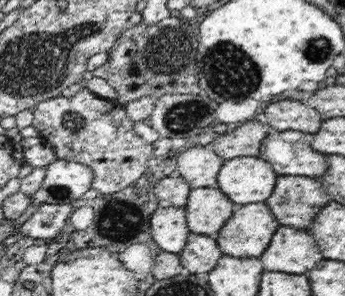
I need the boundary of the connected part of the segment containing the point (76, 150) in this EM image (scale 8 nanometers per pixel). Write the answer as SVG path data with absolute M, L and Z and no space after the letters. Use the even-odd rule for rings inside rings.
M82 88L73 98L56 97L38 103L35 107L31 126L37 131L41 143L52 146L56 160L76 162L88 166L92 170L91 188L99 195L111 194L130 188L140 179L148 167L148 161L153 157L152 143L141 138L134 129L135 121L128 112L115 101L97 97L88 88Z

